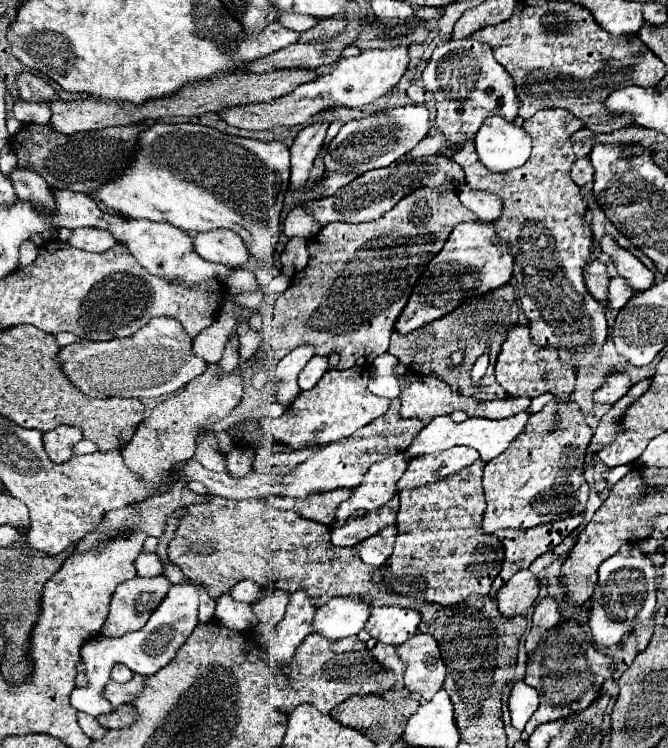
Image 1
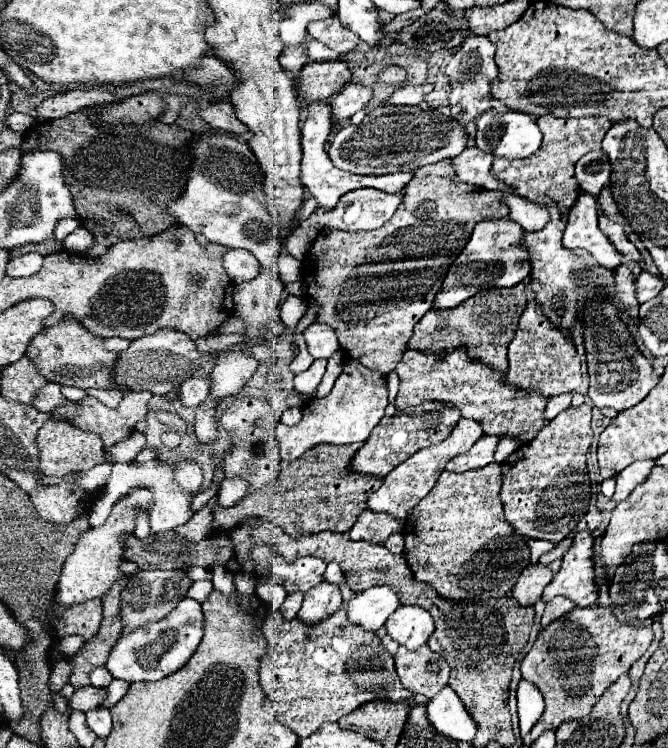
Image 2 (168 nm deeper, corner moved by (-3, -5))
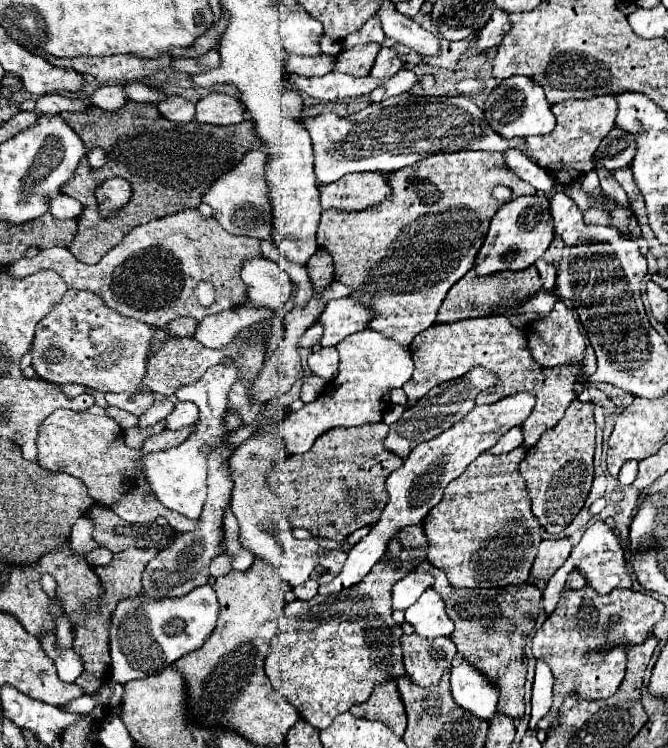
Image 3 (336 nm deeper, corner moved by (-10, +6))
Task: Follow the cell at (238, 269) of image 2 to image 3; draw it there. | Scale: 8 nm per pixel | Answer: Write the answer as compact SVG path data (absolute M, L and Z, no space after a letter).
M251 257L243 261L241 275L249 291L251 303L269 309L281 309L293 293L293 283L289 275L267 257Z

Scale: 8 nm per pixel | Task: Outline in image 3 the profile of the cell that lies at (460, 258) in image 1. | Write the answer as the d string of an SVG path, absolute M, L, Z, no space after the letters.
M527 195L517 197L513 201L507 201L491 219L487 237L475 257L473 271L479 277L499 273L499 271L521 271L533 265L543 253L549 249L553 241L553 229L551 219L547 215L547 195Z

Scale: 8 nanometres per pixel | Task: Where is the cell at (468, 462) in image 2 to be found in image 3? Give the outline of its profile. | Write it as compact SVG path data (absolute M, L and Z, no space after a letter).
M513 427L513 429L509 429L507 433L503 433L503 435L499 437L499 441L497 441L491 449L487 449L485 453L489 453L489 455L509 453L509 451L513 451L515 447L519 447L521 443L523 443L523 433L521 433L521 427Z

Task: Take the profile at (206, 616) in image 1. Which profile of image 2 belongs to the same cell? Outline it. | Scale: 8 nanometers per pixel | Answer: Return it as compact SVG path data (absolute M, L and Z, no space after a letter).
M204 580L204 582L194 582L192 588L188 590L188 596L202 602L208 598L208 594L212 592L212 582L210 580Z

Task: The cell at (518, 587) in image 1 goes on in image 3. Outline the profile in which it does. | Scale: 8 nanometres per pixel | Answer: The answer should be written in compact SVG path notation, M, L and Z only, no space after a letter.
M567 537L555 539L555 541L541 541L539 553L531 567L531 579L533 581L549 581L551 575L567 561L573 545Z

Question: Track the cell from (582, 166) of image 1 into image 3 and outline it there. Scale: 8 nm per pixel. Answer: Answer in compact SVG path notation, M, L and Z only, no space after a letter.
M611 129L611 133L601 141L599 149L593 153L593 161L599 167L605 167L607 171L623 169L631 163L631 157L635 155L635 139L629 133L623 133L621 129Z

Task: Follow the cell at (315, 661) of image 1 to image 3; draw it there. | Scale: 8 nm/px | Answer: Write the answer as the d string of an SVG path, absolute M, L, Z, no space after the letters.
M421 525L405 527L399 535L403 545L401 557L397 561L377 563L363 581L343 593L335 595L315 595L311 601L291 601L285 605L285 613L279 619L279 629L271 641L269 655L265 659L265 673L271 679L273 687L299 711L301 719L311 723L317 729L325 729L333 723L339 713L349 711L351 705L367 701L375 685L397 681L405 677L403 653L401 653L401 635L397 623L391 619L391 585L405 577L413 567L417 567L427 557L427 539L423 537Z

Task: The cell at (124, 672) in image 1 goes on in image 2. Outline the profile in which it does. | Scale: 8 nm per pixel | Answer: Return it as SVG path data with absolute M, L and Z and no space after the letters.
M112 680L110 686L108 686L106 700L102 702L102 708L112 708L128 692L128 688L130 688L128 682L124 682L124 680Z

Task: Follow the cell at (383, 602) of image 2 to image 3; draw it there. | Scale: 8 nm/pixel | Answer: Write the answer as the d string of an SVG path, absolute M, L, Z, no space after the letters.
M409 573L401 581L393 585L391 591L391 601L393 601L393 611L397 609L407 609L409 605L419 599L419 595L433 585L433 577L429 573Z

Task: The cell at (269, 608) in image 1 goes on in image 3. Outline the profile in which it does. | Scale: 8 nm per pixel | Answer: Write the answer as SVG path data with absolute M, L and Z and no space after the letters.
M305 581L305 583L297 585L297 587L293 587L293 593L297 595L297 599L301 599L301 601L309 601L311 597L317 595L317 587L319 587L317 581Z

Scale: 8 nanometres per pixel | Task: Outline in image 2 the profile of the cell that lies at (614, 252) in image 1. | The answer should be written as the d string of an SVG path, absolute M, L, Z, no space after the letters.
M600 210L600 216L598 216L598 222L600 222L600 230L610 238L610 242L628 258L640 262L640 252L636 250L636 246L626 238L626 232L624 228L618 224L618 222L612 222L602 210Z

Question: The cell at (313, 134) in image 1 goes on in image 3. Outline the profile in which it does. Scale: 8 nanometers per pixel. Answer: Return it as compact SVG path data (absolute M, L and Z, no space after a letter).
M387 45L381 47L377 59L375 59L375 65L371 67L369 71L369 77L383 77L383 79L389 79L393 77L399 69L403 67L403 63L399 61L399 57L395 55L395 51Z

